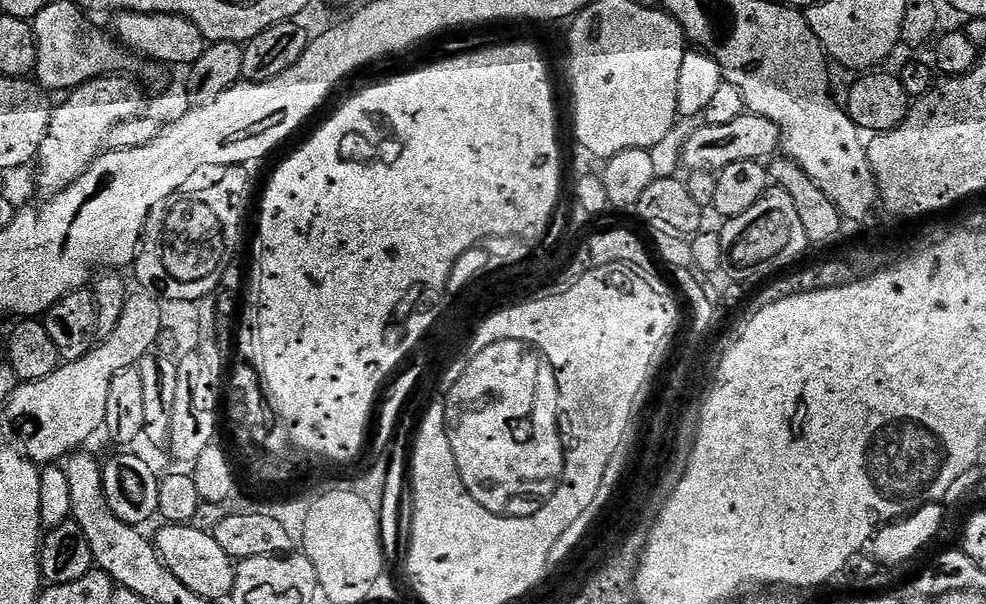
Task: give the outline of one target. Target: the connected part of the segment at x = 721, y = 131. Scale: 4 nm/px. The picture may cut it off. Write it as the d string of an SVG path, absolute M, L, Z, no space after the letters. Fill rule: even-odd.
M745 114L742 118L734 118L727 126L707 124L695 131L686 142L683 153L683 167L692 172L710 172L718 174L730 162L767 161L781 151L780 128L770 118L762 118Z

